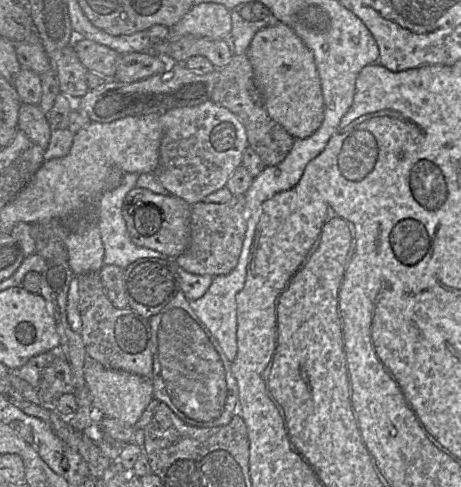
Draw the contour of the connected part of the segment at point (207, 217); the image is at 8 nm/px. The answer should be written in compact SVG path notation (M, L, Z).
M244 195L232 196L226 203L193 204L190 208L189 244L183 253L172 258L178 267L196 275L228 274L237 265L246 233L244 207Z

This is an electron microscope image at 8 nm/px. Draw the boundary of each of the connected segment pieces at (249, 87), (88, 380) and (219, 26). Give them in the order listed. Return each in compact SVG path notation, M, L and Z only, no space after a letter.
M246 54L233 55L230 63L219 70L219 77L213 88L210 101L232 112L243 124L248 146L261 158L265 167L279 164L293 146L294 138L273 121L262 103L254 81L254 73Z
M87 358L84 364L84 380L94 409L105 417L119 420L129 426L135 425L153 399L153 387L149 379L125 371L108 369L91 358Z
M201 3L192 8L174 26L169 28L165 41L175 42L182 36L223 40L231 36L231 11L217 3Z

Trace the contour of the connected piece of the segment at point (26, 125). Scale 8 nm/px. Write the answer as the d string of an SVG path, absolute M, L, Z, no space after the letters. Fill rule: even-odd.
M20 104L18 130L43 150L47 148L52 128L48 124L46 115L37 104Z

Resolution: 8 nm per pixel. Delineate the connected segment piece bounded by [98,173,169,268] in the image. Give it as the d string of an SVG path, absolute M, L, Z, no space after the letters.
M125 173L121 184L117 188L105 191L100 197L98 208L98 228L104 247L104 265L116 265L121 268L126 268L134 261L141 258L169 258L158 251L135 245L131 241L127 231L126 223L122 215L122 204L126 194L136 187L139 175L140 174L137 173Z

